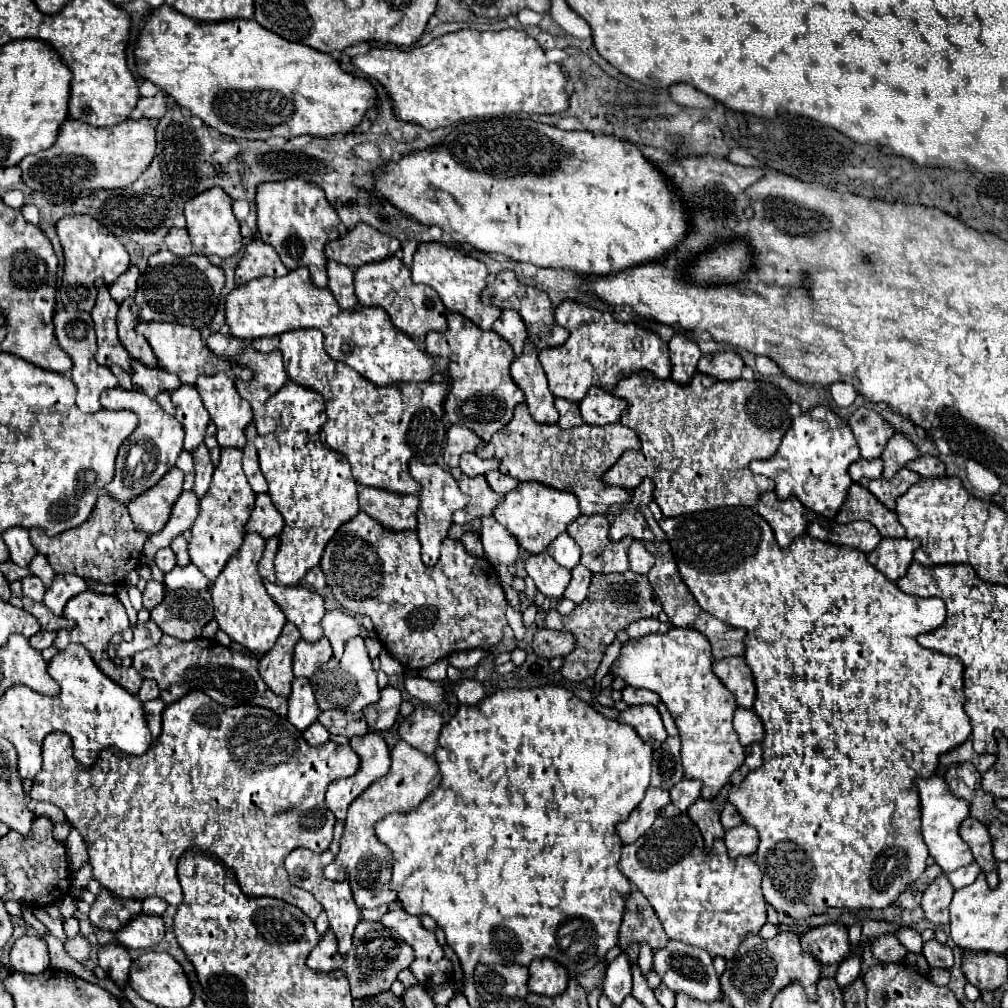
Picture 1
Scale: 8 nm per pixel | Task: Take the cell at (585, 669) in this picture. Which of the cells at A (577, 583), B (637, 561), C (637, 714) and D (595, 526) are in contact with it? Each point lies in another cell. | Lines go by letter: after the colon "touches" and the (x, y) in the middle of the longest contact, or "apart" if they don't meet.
A: touches (588, 590)
B: touches (637, 573)
C: apart
D: touches (611, 573)

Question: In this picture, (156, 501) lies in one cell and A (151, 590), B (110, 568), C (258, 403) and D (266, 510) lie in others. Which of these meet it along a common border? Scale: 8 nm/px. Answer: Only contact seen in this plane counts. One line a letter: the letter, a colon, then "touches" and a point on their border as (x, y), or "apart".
A: apart
B: touches (133, 522)
C: apart
D: apart

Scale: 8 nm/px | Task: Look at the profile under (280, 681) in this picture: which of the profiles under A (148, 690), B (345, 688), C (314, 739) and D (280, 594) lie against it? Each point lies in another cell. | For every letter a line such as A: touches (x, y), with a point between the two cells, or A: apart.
A: apart
B: apart
C: apart
D: touches (295, 627)

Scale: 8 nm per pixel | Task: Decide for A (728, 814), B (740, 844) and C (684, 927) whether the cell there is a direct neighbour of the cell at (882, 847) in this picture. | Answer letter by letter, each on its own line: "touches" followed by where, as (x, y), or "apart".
A: touches (736, 810)
B: touches (757, 833)
C: touches (759, 867)

